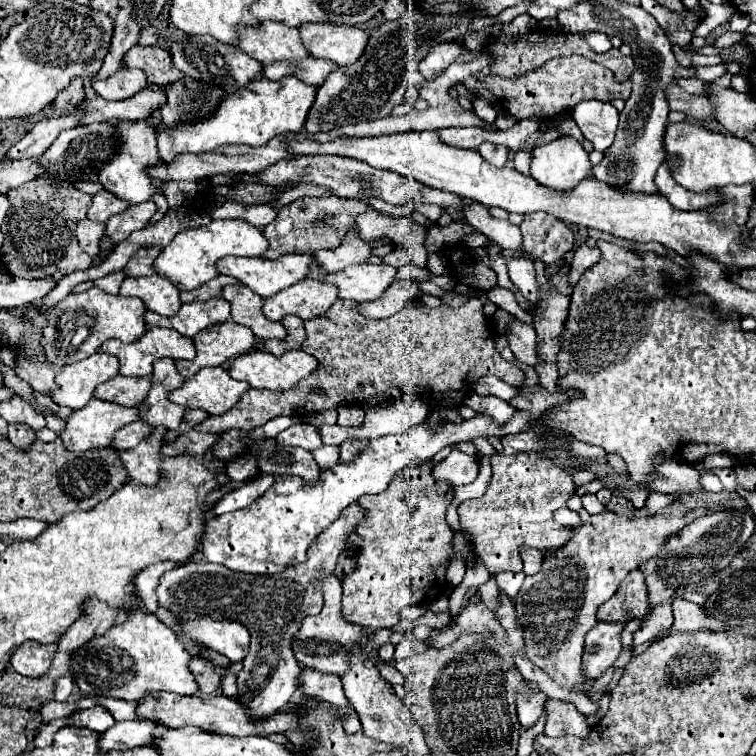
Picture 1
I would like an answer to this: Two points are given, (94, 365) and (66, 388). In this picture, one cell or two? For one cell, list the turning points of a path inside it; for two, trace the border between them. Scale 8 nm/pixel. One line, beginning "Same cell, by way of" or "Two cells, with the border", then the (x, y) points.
Same cell, by way of (86, 374)

